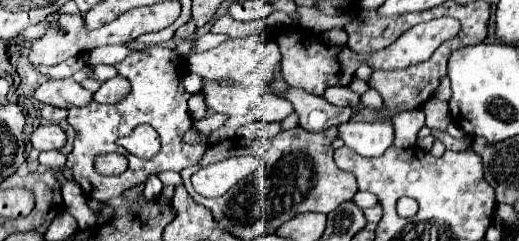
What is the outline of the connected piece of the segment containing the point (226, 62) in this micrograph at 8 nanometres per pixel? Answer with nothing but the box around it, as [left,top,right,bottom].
[187,35,293,143]

